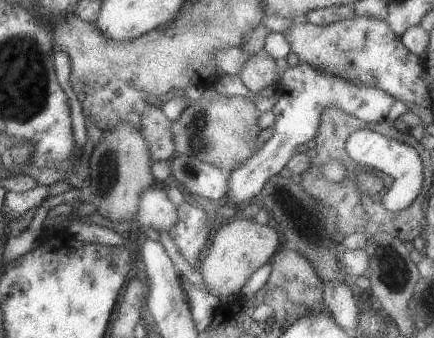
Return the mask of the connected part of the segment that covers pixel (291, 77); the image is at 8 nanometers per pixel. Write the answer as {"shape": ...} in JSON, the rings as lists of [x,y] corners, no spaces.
{"shape":[[[300,61],[294,68],[282,71],[282,96],[277,96],[277,103],[272,108],[275,115],[275,132],[270,140],[262,144],[260,149],[246,160],[238,169],[228,173],[227,192],[224,200],[230,199],[234,205],[256,197],[263,190],[265,183],[276,174],[279,174],[290,158],[297,153],[297,147],[308,143],[318,133],[321,124],[322,112],[327,107],[337,107],[352,114],[363,123],[387,121],[387,117],[396,101],[395,97],[384,90],[361,85],[351,84],[341,77],[322,73],[319,69]]]}

